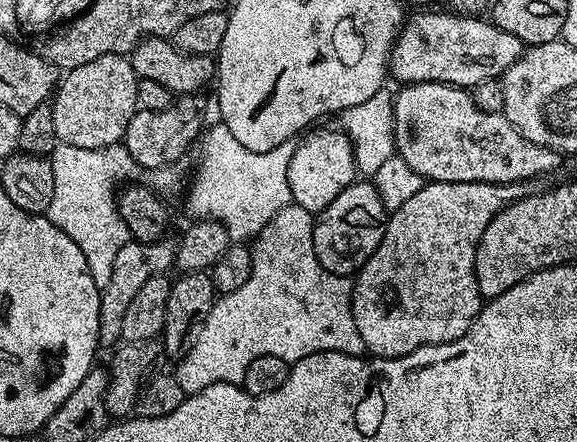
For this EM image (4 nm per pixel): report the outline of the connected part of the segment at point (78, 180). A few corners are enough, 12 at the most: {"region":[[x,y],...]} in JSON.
{"region":[[121,143],[58,144],[47,216],[75,239],[100,290],[131,240]]}

